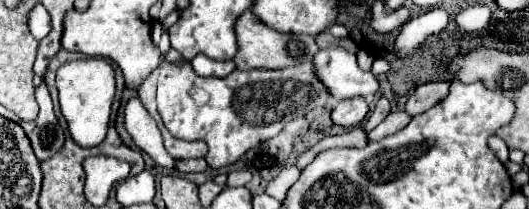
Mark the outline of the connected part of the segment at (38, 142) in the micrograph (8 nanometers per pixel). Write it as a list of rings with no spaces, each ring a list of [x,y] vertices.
[[[43,83],[35,88],[35,98],[39,105],[37,119],[33,123],[19,123],[19,125],[27,133],[35,157],[39,161],[45,161],[53,153],[57,153],[57,149],[61,149],[65,137],[53,111],[51,95]]]

